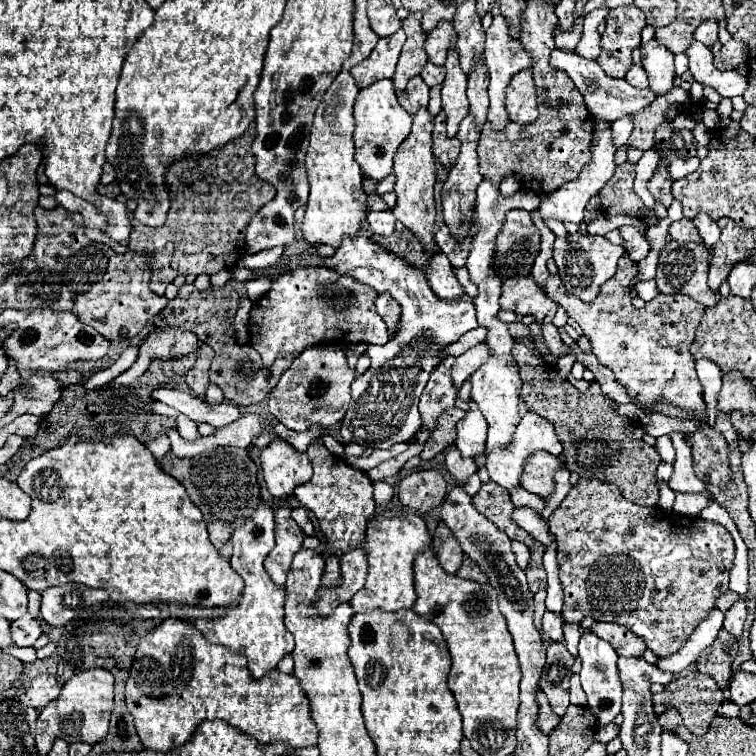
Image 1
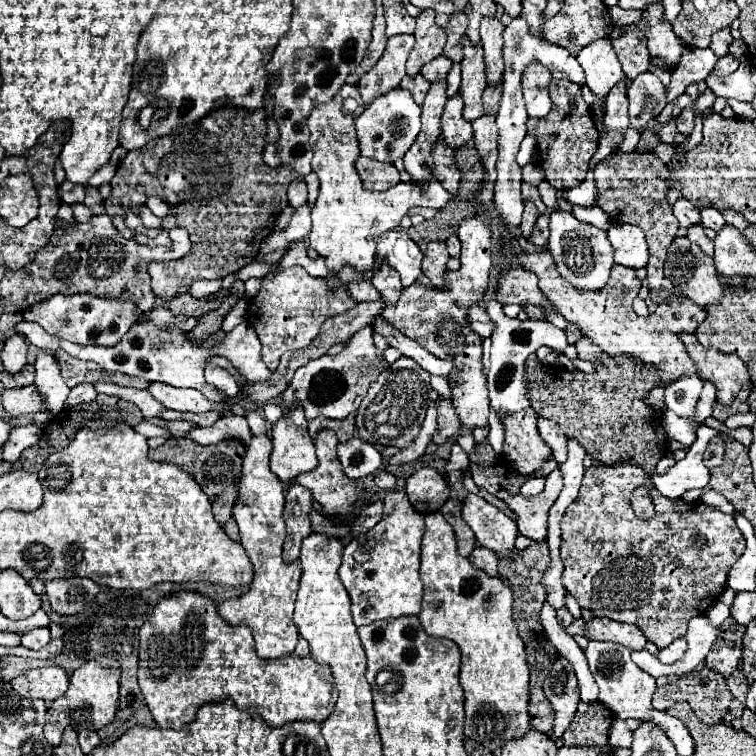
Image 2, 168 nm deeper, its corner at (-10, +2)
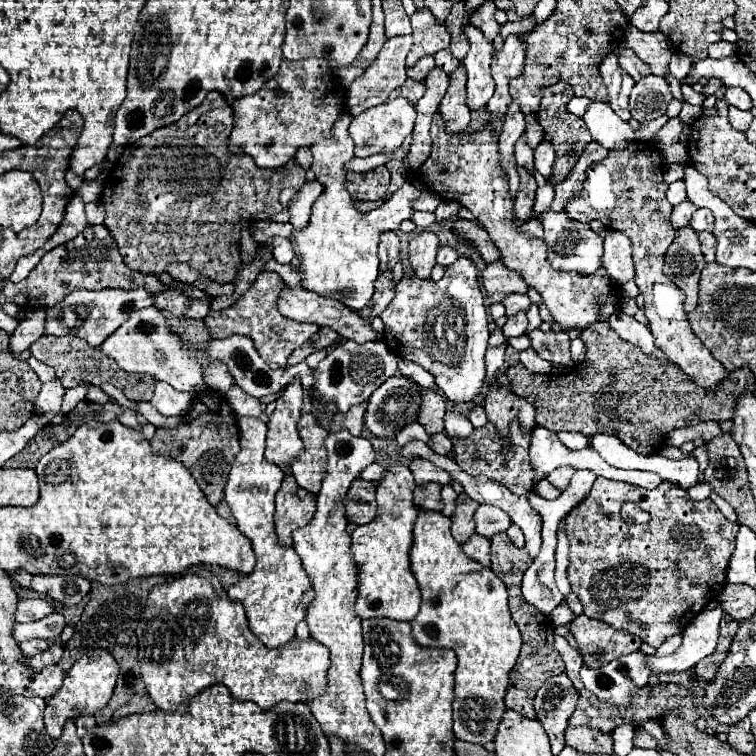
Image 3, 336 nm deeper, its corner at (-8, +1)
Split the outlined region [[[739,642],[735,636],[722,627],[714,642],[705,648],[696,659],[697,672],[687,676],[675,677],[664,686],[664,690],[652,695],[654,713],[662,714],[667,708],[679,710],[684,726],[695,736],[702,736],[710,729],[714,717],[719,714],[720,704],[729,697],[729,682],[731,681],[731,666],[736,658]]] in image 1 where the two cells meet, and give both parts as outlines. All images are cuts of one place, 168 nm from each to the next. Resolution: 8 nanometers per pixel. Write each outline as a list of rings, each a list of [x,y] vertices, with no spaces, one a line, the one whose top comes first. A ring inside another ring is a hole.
[[[722,627],[714,642],[705,648],[696,659],[697,670],[708,674],[715,680],[725,697],[729,697],[729,682],[731,681],[731,666],[736,658],[739,642],[735,636]]]
[[[690,672],[687,676],[675,677],[672,682],[664,686],[664,690],[652,695],[654,713],[662,714],[667,708],[679,710],[684,726],[695,736],[702,736],[710,729],[714,717],[719,714],[720,704],[725,700],[725,694],[718,688],[715,680],[702,672]]]

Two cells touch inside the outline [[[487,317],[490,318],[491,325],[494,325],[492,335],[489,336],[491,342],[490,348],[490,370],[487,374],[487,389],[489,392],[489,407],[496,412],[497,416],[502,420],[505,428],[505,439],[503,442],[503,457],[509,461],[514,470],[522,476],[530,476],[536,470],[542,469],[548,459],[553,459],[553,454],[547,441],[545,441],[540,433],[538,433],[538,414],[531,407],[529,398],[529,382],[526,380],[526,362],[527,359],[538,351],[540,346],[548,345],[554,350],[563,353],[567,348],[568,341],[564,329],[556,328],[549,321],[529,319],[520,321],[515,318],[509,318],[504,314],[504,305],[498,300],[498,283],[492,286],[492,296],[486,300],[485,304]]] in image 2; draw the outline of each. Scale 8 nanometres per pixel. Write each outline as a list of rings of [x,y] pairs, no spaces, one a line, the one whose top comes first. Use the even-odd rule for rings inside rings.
[[[498,283],[492,286],[492,296],[486,300],[485,304],[487,317],[490,318],[491,325],[494,325],[492,335],[489,336],[491,342],[490,348],[490,370],[487,374],[487,389],[489,392],[489,407],[496,412],[501,420],[510,417],[510,414],[518,413],[519,411],[528,410],[531,407],[529,398],[529,382],[526,380],[526,362],[527,359],[538,351],[540,346],[548,345],[554,350],[563,353],[567,348],[568,341],[564,329],[556,328],[549,321],[529,319],[520,321],[515,318],[509,318],[504,314],[504,305],[498,300]]]
[[[530,407],[510,414],[510,417],[501,421],[506,430],[502,456],[522,476],[534,474],[542,469],[548,459],[553,459],[550,446],[538,433],[538,418],[538,414]]]

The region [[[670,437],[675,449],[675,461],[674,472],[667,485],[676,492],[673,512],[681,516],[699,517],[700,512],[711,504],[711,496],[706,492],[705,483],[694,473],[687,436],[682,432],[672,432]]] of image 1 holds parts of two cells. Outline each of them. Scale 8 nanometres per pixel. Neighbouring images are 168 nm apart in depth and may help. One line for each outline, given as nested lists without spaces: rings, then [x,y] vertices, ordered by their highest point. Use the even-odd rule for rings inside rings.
[[[672,432],[670,437],[675,449],[675,461],[674,472],[667,485],[676,493],[705,493],[705,483],[699,480],[693,470],[692,451],[687,436],[682,432]]]
[[[676,493],[673,512],[681,516],[699,517],[700,512],[711,504],[709,493]]]

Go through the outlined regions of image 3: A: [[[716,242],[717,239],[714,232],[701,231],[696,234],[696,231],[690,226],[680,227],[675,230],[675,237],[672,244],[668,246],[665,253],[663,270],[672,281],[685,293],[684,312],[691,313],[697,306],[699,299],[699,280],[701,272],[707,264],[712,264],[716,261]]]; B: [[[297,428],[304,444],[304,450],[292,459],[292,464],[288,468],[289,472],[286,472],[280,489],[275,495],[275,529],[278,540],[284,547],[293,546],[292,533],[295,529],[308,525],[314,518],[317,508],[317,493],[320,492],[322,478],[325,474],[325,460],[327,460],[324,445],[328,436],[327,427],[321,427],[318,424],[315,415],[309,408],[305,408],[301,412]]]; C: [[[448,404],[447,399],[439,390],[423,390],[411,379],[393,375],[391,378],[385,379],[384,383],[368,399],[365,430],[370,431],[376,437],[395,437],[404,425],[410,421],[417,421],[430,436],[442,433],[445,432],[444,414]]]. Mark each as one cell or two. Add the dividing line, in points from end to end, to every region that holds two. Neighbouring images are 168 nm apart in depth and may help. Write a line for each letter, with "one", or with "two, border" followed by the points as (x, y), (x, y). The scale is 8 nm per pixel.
A: two, border (697, 233), (701, 253), (706, 264)
B: two, border (288, 472), (299, 486), (316, 495)
C: two, border (422, 389), (420, 391), (419, 406), (416, 411), (417, 420)

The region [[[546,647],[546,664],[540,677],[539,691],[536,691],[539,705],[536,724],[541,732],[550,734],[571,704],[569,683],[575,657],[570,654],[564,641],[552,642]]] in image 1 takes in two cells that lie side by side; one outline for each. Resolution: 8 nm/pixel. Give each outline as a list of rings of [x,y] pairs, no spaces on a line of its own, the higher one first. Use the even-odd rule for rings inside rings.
[[[564,641],[552,642],[546,647],[546,664],[540,677],[539,689],[548,699],[552,712],[562,717],[571,704],[569,683],[573,676],[572,664],[575,657],[570,654]]]
[[[542,689],[536,691],[536,702],[539,705],[539,717],[537,717],[536,724],[544,734],[550,734],[550,731],[556,728],[560,723],[561,717],[552,712],[548,699]]]

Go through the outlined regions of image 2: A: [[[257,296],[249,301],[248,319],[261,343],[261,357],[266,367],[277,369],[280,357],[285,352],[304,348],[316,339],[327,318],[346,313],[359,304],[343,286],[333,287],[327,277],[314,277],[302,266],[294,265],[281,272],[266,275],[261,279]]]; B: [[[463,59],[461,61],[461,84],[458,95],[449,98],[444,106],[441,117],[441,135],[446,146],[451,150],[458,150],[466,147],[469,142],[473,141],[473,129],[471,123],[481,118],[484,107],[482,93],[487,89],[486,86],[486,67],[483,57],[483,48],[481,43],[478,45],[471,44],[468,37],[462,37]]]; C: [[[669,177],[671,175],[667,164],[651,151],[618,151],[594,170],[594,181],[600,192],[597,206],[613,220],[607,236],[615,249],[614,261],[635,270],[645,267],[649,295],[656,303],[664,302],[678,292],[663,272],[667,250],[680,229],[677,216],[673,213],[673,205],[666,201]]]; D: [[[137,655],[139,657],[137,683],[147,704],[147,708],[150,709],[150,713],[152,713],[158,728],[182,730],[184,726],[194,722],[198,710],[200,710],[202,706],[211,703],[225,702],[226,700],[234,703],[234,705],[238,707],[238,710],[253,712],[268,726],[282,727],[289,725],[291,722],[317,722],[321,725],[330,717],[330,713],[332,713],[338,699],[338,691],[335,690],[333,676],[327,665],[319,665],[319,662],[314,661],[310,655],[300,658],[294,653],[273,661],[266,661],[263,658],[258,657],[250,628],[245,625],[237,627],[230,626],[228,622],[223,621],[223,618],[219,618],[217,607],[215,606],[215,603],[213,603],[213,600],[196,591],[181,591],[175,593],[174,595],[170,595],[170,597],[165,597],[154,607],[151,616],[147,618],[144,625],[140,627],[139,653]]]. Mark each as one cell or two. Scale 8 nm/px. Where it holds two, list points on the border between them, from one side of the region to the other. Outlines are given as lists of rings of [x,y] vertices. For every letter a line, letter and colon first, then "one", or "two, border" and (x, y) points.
A: one
B: two, border (458, 94), (462, 101), (462, 114), (471, 122)
C: two, border (613, 223), (631, 223), (643, 232), (649, 249), (649, 256), (645, 267)
D: one

